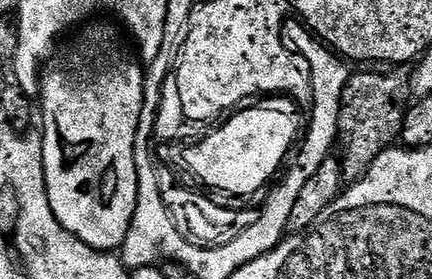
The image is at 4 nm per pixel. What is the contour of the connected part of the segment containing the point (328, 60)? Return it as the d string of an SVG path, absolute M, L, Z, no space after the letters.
M288 20L286 22L285 37L294 46L297 53L297 48L299 48L300 54L298 53L298 56L305 62L306 68L311 74L311 90L315 96L315 102L313 103L311 126L307 132L303 148L299 150L299 158L293 163L293 167L287 173L287 178L282 184L282 188L288 190L285 195L285 205L289 211L293 211L297 207L299 194L312 179L320 176L319 168L322 167L323 160L330 155L331 148L333 150L336 148L339 135L341 99L343 98L343 92L347 86L347 78L349 76L349 69L346 69L348 66L324 42L320 41L307 28L306 24L300 23L298 20L295 21Z

